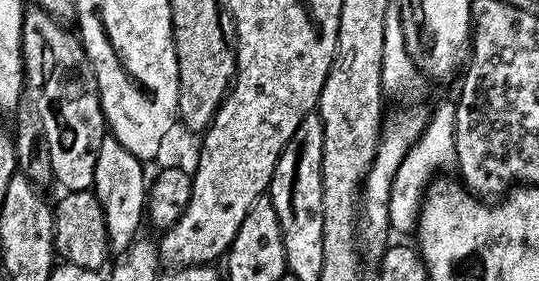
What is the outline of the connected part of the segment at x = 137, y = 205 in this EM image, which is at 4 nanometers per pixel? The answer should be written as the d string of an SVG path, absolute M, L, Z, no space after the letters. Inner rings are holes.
M104 137L96 153L92 190L98 204L102 206L102 216L106 220L108 245L113 251L127 251L128 245L141 233L140 221L142 223L145 221L148 197L144 170L146 170L145 163L140 162L130 152L126 152L126 148L122 148L122 144L118 144L116 138Z

